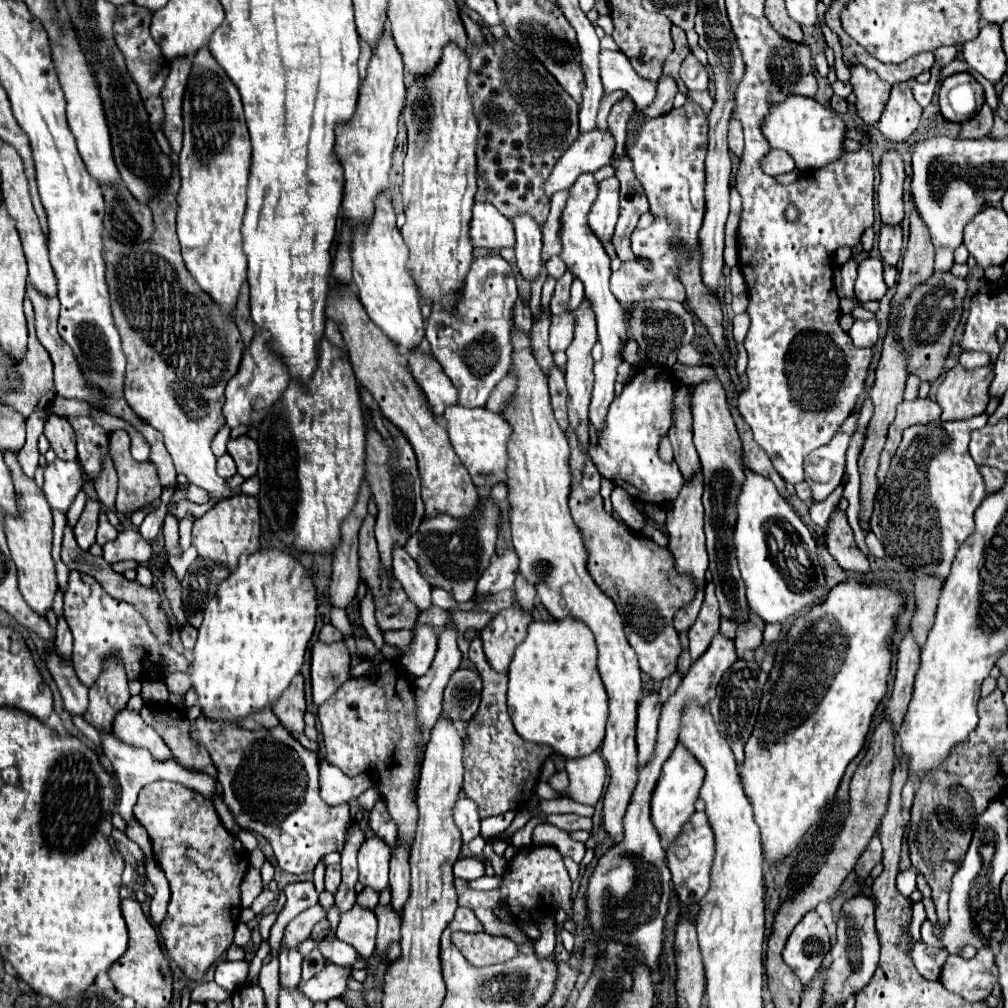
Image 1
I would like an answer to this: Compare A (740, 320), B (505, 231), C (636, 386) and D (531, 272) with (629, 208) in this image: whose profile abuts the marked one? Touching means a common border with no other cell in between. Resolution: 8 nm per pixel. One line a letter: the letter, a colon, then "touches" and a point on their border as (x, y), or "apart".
A: apart
B: apart
C: apart
D: apart

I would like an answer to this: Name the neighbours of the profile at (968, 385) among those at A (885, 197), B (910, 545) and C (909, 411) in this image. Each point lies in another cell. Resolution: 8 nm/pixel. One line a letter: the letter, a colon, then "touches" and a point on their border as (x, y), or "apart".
A: apart
B: touches (962, 418)
C: touches (940, 408)

